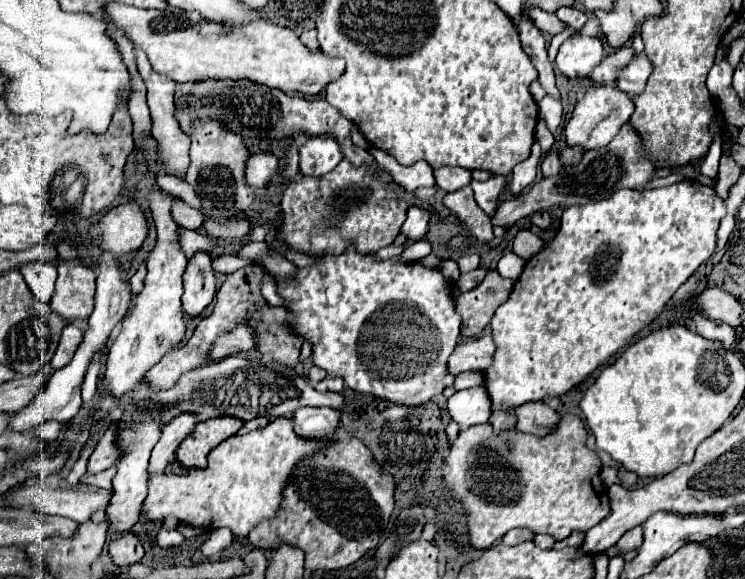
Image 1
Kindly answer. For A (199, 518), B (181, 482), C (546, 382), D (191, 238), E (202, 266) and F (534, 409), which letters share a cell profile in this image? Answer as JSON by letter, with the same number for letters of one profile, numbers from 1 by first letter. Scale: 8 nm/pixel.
{"A":1,"B":1,"C":2,"D":3,"E":4,"F":5}

